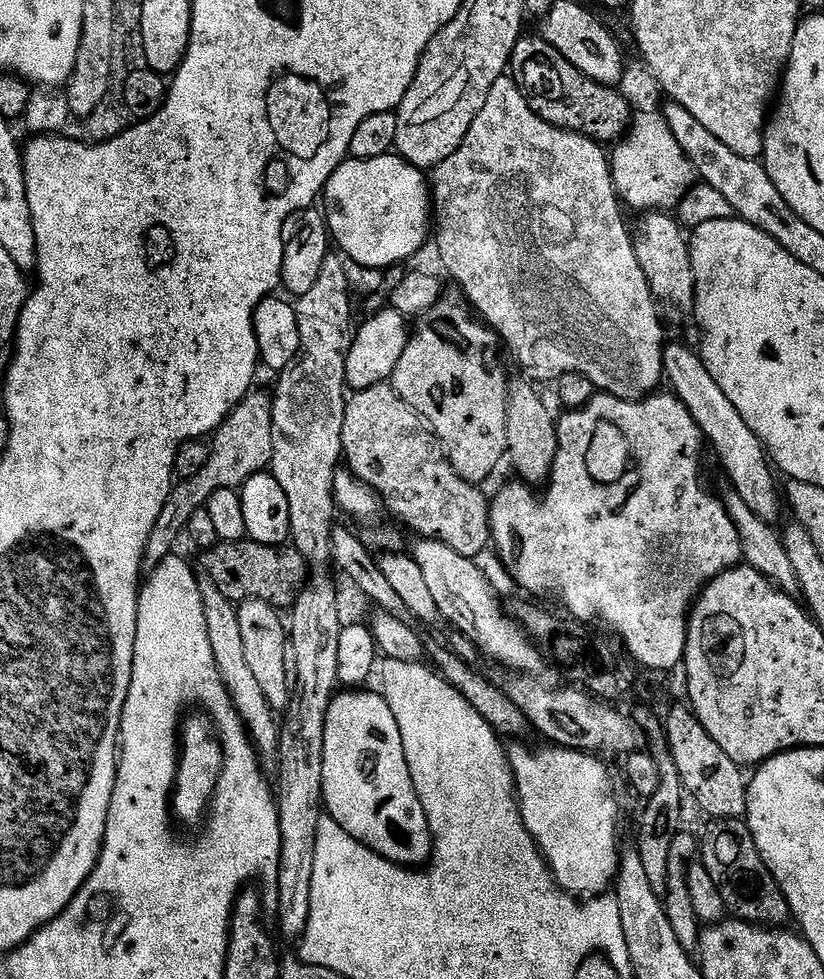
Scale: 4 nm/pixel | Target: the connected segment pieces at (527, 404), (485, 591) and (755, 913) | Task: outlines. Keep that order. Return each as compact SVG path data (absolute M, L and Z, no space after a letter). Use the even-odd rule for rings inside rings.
M526 380L521 381L515 381L508 391L506 456L523 483L543 485L551 477L554 458L557 456L557 421L534 390L535 385Z
M423 538L415 541L417 544L410 548L410 555L416 559L418 566L422 569L422 574L426 577L430 595L434 598L434 606L439 610L441 617L456 627L455 631L466 639L471 640L481 653L484 652L492 660L508 668L514 674L540 674L544 668L545 657L542 655L541 649L532 644L528 635L516 621L514 621L507 611L500 609L502 603L501 597L498 595L497 589L480 573L480 568L475 559L458 554L450 546L446 546L437 540L425 540Z
M718 820L709 823L708 833L699 841L698 856L710 870L710 878L714 878L714 886L718 886L718 894L722 894L725 909L735 919L745 920L748 924L761 926L784 926L789 923L788 903L778 886L778 882L770 874L766 862L762 862L762 854L758 854L758 846L750 834L747 823L739 820Z

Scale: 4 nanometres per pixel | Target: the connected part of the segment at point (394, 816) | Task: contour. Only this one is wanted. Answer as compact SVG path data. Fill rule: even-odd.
M366 690L341 691L333 696L330 702L330 710L326 710L326 738L324 739L324 749L322 750L322 794L324 795L322 808L327 815L334 818L334 822L338 822L338 826L342 826L342 830L346 830L346 834L350 834L350 838L362 842L362 846L374 850L379 856L386 858L390 862L402 864L405 868L416 870L421 866L427 865L432 858L432 831L428 825L426 810L418 798L418 790L414 786L414 778L410 774L410 766L406 762L406 750L402 750L402 730L398 730L398 718L394 718L390 706L379 691L364 691Z

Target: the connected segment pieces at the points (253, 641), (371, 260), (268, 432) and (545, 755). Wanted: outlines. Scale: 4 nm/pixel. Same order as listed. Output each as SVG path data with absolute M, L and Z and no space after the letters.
M246 600L237 607L238 626L242 633L242 650L246 653L246 662L254 673L262 695L266 698L273 712L284 714L292 700L292 691L286 683L285 653L290 647L290 632L281 613L261 600Z
M388 153L383 155L382 158L372 158L368 160L353 160L351 158L346 159L340 164L338 170L335 171L330 178L330 182L322 194L324 203L325 220L328 223L329 235L331 239L340 246L339 251L348 259L358 262L359 265L370 266L371 268L379 268L385 270L391 266L401 265L408 258L412 257L424 244L426 240L426 234L430 232L430 188L428 185L427 177L425 173L413 164L406 162L398 154Z
M253 390L216 429L210 440L208 461L206 466L202 466L202 471L194 474L194 478L179 481L166 498L166 506L162 506L162 514L158 514L158 522L154 522L154 530L150 530L150 538L146 542L143 571L153 572L173 555L172 543L185 535L190 518L207 505L210 494L218 488L243 488L250 477L257 476L271 465L273 450L272 396Z
M516 742L508 748L508 764L516 779L516 795L526 830L534 838L544 861L552 869L556 885L563 892L580 898L595 898L613 887L620 865L620 804L616 801L616 788L612 776L601 757L586 752L573 752L570 748L543 746L531 752L526 743Z

